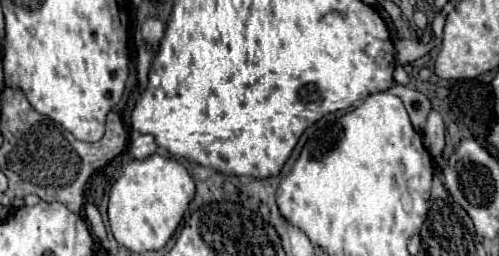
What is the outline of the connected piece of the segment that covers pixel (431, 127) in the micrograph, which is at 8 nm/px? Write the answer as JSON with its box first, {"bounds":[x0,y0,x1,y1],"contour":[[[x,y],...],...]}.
{"bounds":[424,109,446,157],"contour":[[[432,109],[428,115],[428,121],[426,121],[426,127],[424,127],[424,145],[430,151],[430,155],[434,155],[434,157],[442,155],[444,133],[446,133],[446,129],[444,129],[442,115],[436,109]]]}

